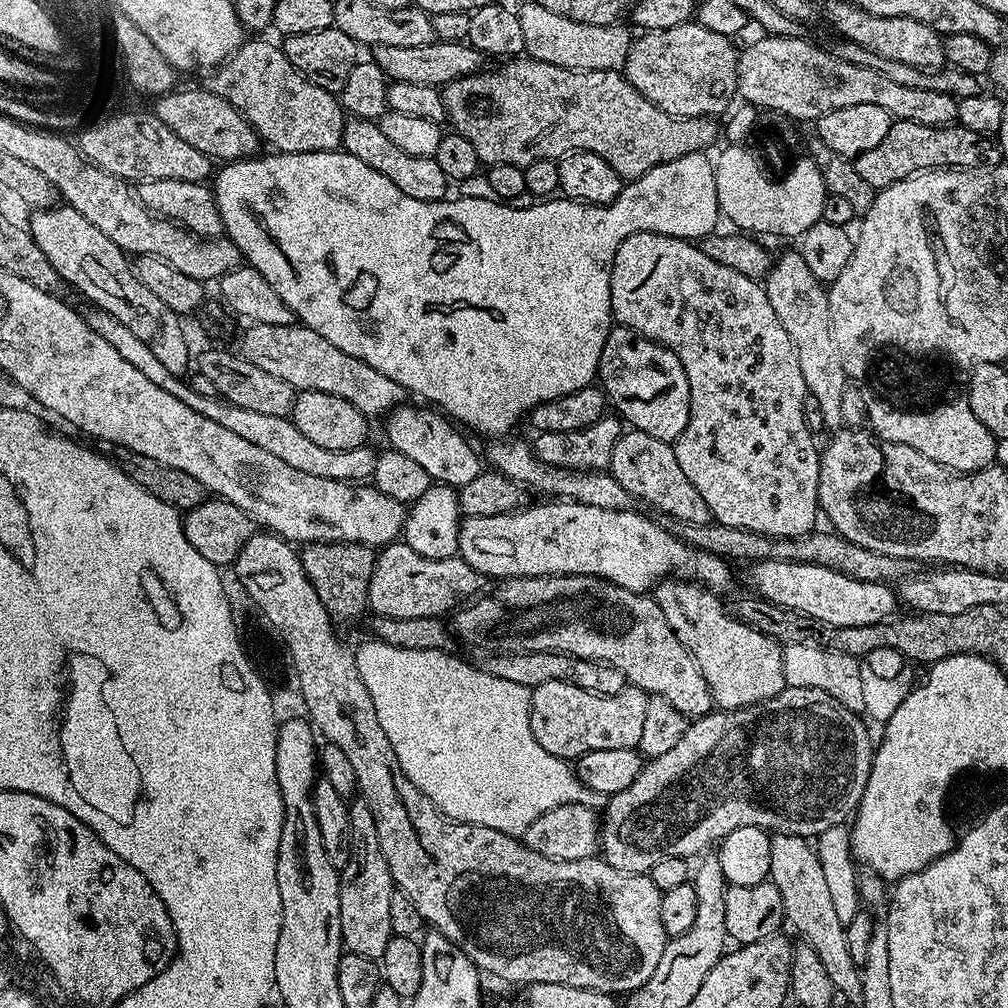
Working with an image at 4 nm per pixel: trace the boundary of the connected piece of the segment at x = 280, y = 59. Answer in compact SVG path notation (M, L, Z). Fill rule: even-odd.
M245 39L240 47L211 73L210 89L230 104L238 113L252 124L259 139L277 152L302 152L305 154L332 154L343 145L344 121L346 113L340 107L335 95L322 86L314 86L286 58L283 47L271 44L268 40Z

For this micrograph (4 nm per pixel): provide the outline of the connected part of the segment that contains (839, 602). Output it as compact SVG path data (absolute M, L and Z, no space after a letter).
M757 560L751 565L755 595L778 606L798 610L798 614L810 614L818 622L834 626L870 626L893 615L898 607L895 587L878 582L855 580L821 564L794 564L786 560Z

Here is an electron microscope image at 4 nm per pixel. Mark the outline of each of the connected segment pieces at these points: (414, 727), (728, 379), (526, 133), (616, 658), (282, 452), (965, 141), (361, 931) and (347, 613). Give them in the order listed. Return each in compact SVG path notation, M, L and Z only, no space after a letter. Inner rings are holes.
M371 638L361 648L355 649L356 665L362 682L366 682L366 690L370 690L370 702L374 702L374 714L378 714L378 722L382 722L382 730L386 730L386 738L390 738L390 746L394 746L394 754L398 758L398 766L430 798L430 802L439 812L443 812L450 820L457 820L463 824L477 824L490 826L490 830L498 830L507 836L523 837L524 831L546 810L554 810L559 804L577 804L587 808L603 810L608 805L608 796L598 790L590 790L585 784L576 779L576 773L570 767L569 761L561 760L559 756L550 754L538 746L534 734L530 730L530 702L532 694L526 686L518 686L518 682L506 682L506 678L498 678L483 667L475 668L456 656L451 656L451 651L435 648L434 650L406 650L398 646L390 646L383 639Z
M653 232L630 234L618 246L612 263L610 278L610 302L612 303L612 319L617 325L632 328L639 336L662 344L678 354L678 362L682 362L682 370L686 370L686 378L690 382L690 416L686 428L675 440L678 466L682 466L682 474L702 494L706 506L712 512L712 520L726 526L738 526L742 530L754 530L763 536L791 538L806 536L817 527L818 520L818 478L820 477L820 452L818 444L812 441L813 429L804 420L804 399L808 397L808 387L802 378L802 366L798 366L798 354L794 342L790 342L790 334L782 330L782 322L778 322L778 314L774 314L774 306L770 306L770 298L766 298L761 281L745 278L738 270L729 270L714 258L706 258L702 250L692 242L679 240L673 236L663 236Z
M512 58L493 72L481 70L443 85L444 111L451 127L478 150L481 165L513 164L527 168L535 160L555 160L569 152L598 154L621 178L646 174L654 166L674 162L686 154L704 152L718 138L718 124L711 116L671 116L651 104L619 71L574 70L531 58Z
M513 576L497 584L500 585L489 596L477 595L451 617L455 635L459 639L461 636L470 647L481 648L484 654L565 652L567 656L597 660L622 670L631 687L666 698L683 716L695 718L713 711L706 678L702 678L694 658L684 649L670 622L666 622L666 614L662 614L651 595L631 592L597 576Z
M99 310L87 313L86 319L90 330L94 330L98 338L106 338L106 342L110 342L114 350L118 350L119 356L126 358L126 362L130 362L134 370L146 374L146 378L150 378L154 386L166 390L166 394L174 394L174 398L178 398L187 408L194 410L194 414L202 414L202 418L210 418L210 422L226 426L226 430L238 434L238 438L246 438L246 442L274 454L274 458L286 462L286 466L294 466L294 470L302 470L302 474L314 474L314 478L364 482L371 477L378 455L377 449L365 446L354 450L326 450L326 446L317 446L313 440L306 438L306 434L302 434L302 430L298 430L298 426L294 426L294 422L288 416L258 414L254 410L242 410L242 406L234 406L228 400L221 400L217 395L198 394L198 390L194 390L187 379L170 374L170 370L166 370L166 366L162 366L162 361L146 347L146 342L141 342L130 331L130 326L122 326L118 318Z
M893 119L890 131L886 133L886 138L874 146L874 150L866 150L866 154L855 157L854 163L858 174L862 174L865 182L870 182L873 190L879 190L890 186L894 182L904 180L907 176L914 176L918 172L931 170L934 168L955 168L957 170L991 170L1001 163L1002 153L999 143L991 135L975 133L959 126L945 126L935 128L934 126L922 126L918 122L909 120Z
M356 798L348 805L350 814L350 858L340 873L340 943L362 958L379 961L386 946L392 941L390 926L390 898L394 891L390 866L382 854L374 826L374 814L363 798Z
M317 542L303 545L299 554L306 578L310 578L322 606L333 618L337 621L348 620L368 608L370 574L374 574L376 565L376 552L369 545Z

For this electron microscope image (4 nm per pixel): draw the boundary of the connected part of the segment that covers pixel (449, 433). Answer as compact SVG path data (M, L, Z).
M405 402L387 413L387 443L402 454L414 458L414 462L418 462L418 466L422 466L422 470L426 470L426 474L430 474L434 482L446 484L449 488L458 490L466 486L466 482L478 478L482 470L482 456L472 449L471 442L463 436L465 433L439 411L428 406L420 407L424 408L415 408L411 402Z

